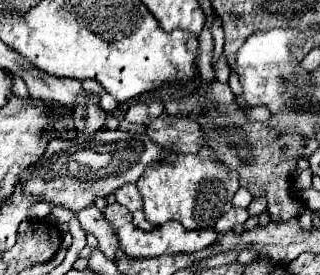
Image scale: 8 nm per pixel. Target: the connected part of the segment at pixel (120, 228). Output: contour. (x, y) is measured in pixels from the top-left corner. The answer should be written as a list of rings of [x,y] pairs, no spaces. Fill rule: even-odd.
[[[113,202],[107,204],[103,210],[105,220],[113,226],[115,236],[119,236],[119,250],[129,256],[129,258],[155,258],[155,256],[163,256],[163,254],[183,254],[183,252],[197,252],[207,248],[213,240],[215,240],[215,230],[185,230],[179,222],[171,220],[163,226],[153,228],[151,232],[143,232],[139,228],[135,228],[131,224],[131,212],[127,208],[123,208],[121,204]]]

